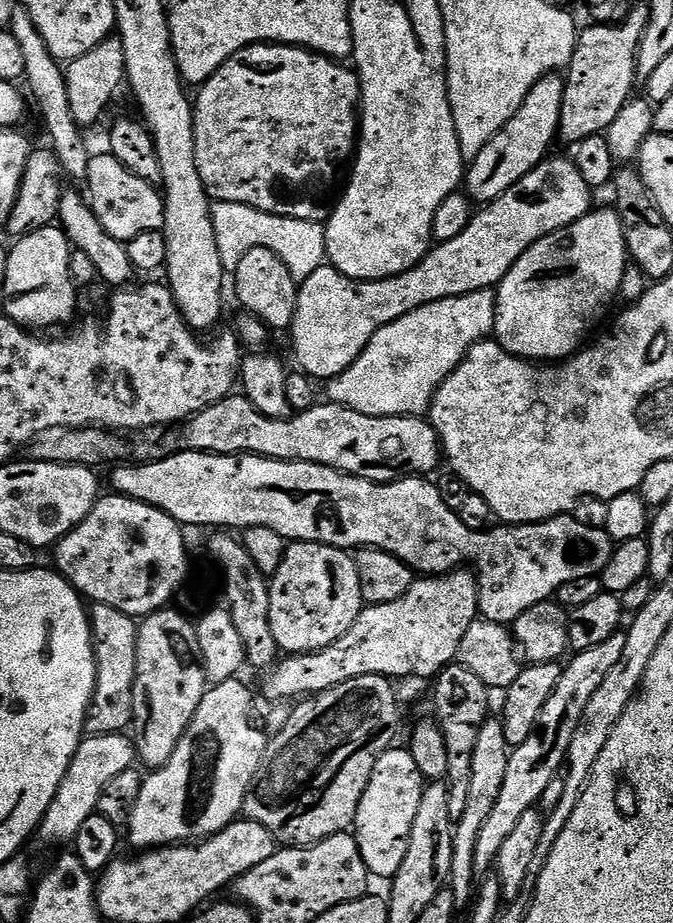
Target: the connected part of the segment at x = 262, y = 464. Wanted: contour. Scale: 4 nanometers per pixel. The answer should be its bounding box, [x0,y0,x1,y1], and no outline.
[112,452,614,626]

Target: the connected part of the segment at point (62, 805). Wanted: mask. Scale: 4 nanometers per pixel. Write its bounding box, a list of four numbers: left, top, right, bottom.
[38,735,137,844]

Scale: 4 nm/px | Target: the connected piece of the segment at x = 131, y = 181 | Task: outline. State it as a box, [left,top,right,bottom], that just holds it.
[86,154,164,242]

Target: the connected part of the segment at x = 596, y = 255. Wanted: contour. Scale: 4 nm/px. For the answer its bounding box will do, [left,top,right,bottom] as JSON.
[494,208,630,362]

